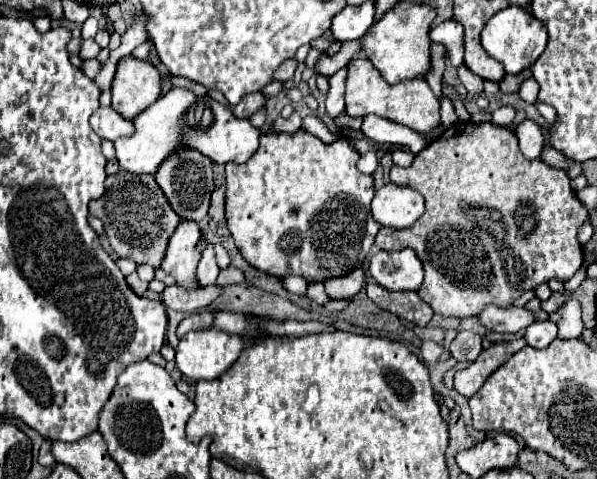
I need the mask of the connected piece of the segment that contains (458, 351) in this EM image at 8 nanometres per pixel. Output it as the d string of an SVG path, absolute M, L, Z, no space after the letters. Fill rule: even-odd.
M460 331L450 343L450 353L458 361L476 361L482 351L482 337L472 331Z

